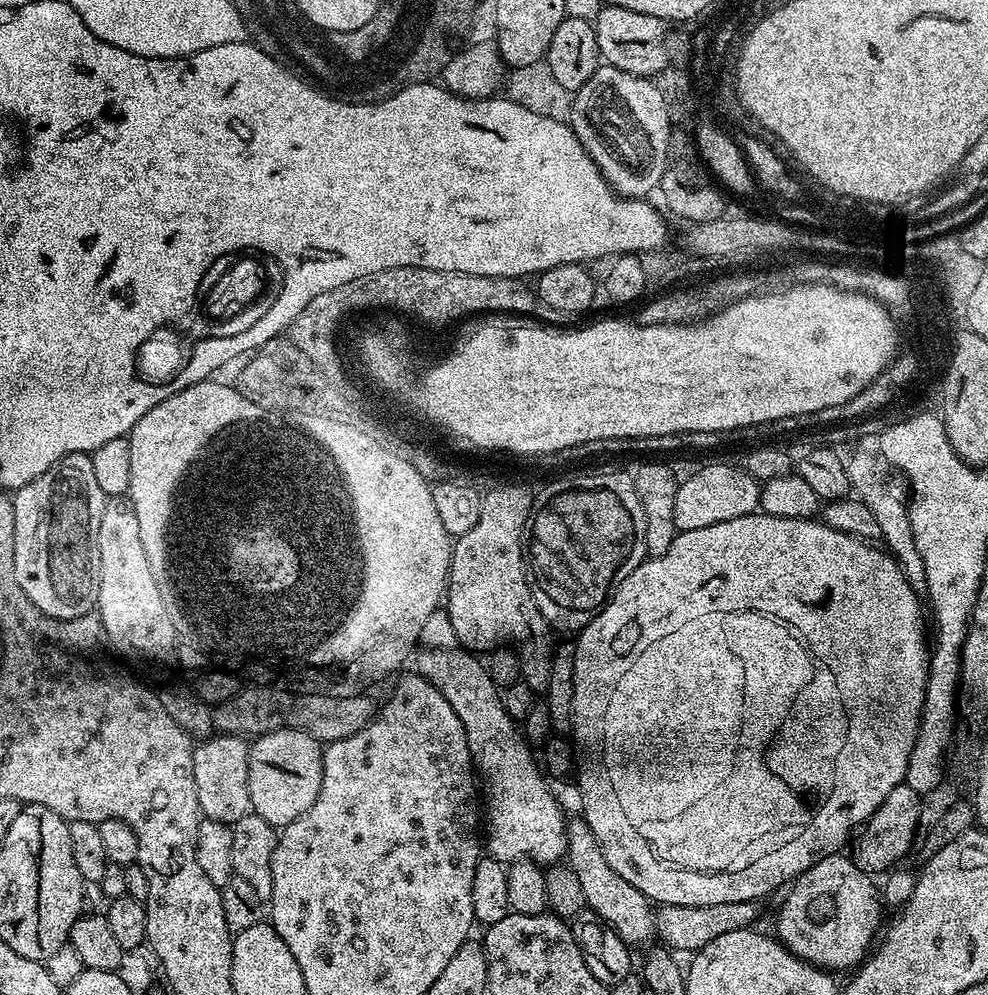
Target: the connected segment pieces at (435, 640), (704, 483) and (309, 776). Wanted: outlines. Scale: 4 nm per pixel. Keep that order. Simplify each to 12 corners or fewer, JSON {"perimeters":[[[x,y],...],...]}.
{"perimeters":[[[447,611],[426,618],[419,675],[462,722],[488,783],[486,852],[541,866],[568,820]],[[708,464],[679,481],[677,532],[751,516],[761,481]],[[293,728],[248,750],[250,802],[276,829],[320,793],[324,754]]]}

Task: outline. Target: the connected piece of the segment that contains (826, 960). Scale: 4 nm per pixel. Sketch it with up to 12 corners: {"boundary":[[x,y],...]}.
{"boundary":[[847,855],[797,876],[775,935],[816,968],[855,969],[882,896]]}

